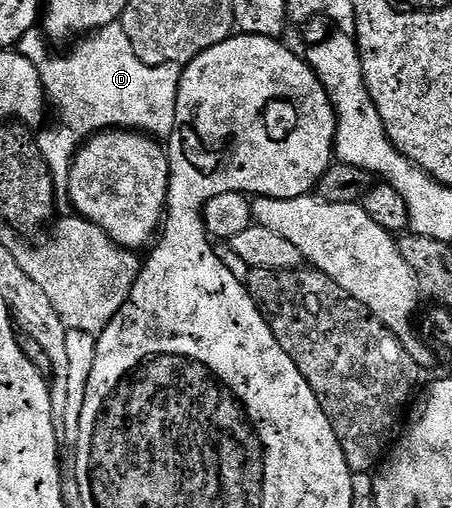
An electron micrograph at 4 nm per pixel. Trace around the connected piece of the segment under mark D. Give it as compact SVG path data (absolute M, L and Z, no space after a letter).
M117 22L99 28L97 32L85 35L65 56L52 56L49 41L39 27L34 27L20 39L18 51L26 62L38 70L38 78L42 78L44 99L47 107L56 115L56 125L45 127L44 133L36 136L36 144L42 150L42 158L46 158L46 166L54 182L54 198L56 210L60 214L73 211L70 198L70 170L80 147L88 143L88 139L98 132L109 130L131 130L142 132L153 138L167 138L176 129L176 103L180 89L181 65L163 64L150 66L134 54L134 46L130 46L130 38L126 38L126 30Z

